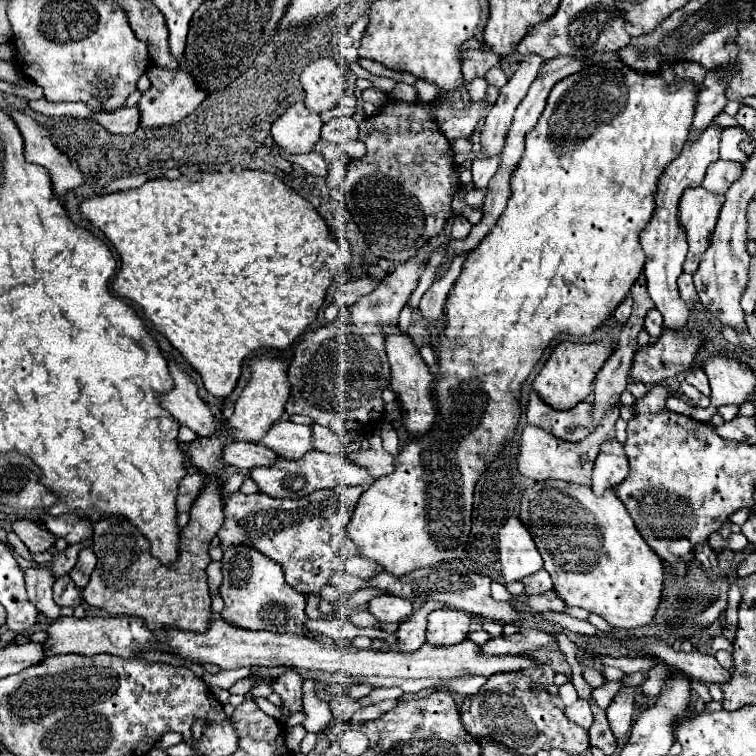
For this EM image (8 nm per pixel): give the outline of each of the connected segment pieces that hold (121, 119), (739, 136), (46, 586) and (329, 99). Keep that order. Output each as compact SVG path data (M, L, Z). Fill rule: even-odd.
M119 108L113 112L97 112L93 118L111 134L131 134L139 128L139 110L137 108Z
M729 126L723 132L723 140L721 140L721 158L725 160L737 160L737 162L745 162L747 154L739 150L739 142L747 138L745 130L739 126Z
M43 568L25 570L29 600L37 606L41 614L45 614L51 620L57 620L61 608L53 602L53 590L51 590L53 582L55 582L55 576L51 576L51 570L43 570Z
M319 58L301 72L301 86L307 92L305 104L311 112L323 112L339 104L348 82L345 70L335 58Z

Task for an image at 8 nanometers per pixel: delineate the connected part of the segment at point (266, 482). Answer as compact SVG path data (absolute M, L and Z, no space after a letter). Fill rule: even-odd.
M307 452L301 460L285 460L279 458L273 466L261 466L251 470L253 482L259 486L259 492L269 494L273 498L303 498L315 490L325 488L337 488L337 486L369 486L371 474L365 466L359 466L347 458L341 458L339 454L327 454L327 452Z

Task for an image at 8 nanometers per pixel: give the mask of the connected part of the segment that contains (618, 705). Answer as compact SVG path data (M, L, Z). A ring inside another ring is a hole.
M621 688L617 696L613 698L611 706L607 708L607 720L611 726L611 732L617 740L623 740L633 724L633 698L635 688Z

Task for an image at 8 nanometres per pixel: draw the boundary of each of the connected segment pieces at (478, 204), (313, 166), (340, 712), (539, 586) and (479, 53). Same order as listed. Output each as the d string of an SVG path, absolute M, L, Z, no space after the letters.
M479 188L479 190L467 192L463 202L465 202L465 206L469 206L473 210L479 210L479 208L483 208L483 196L487 196L487 188Z
M309 152L309 154L299 154L299 156L291 156L291 154L283 154L289 162L303 166L307 172L315 174L315 176L325 176L325 170L329 166L329 162L317 154L317 152Z
M339 694L339 696L335 696L329 702L329 706L331 706L331 712L333 712L335 718L349 720L355 714L355 710L359 708L359 702L357 700L351 700L347 694Z
M539 570L539 572L531 574L531 576L527 576L527 580L523 580L523 582L525 582L527 594L545 594L545 592L549 592L553 588L551 578L549 578L549 574L545 570Z
M467 50L465 52L465 82L475 78L485 78L487 70L499 66L501 58L495 52L487 50Z

